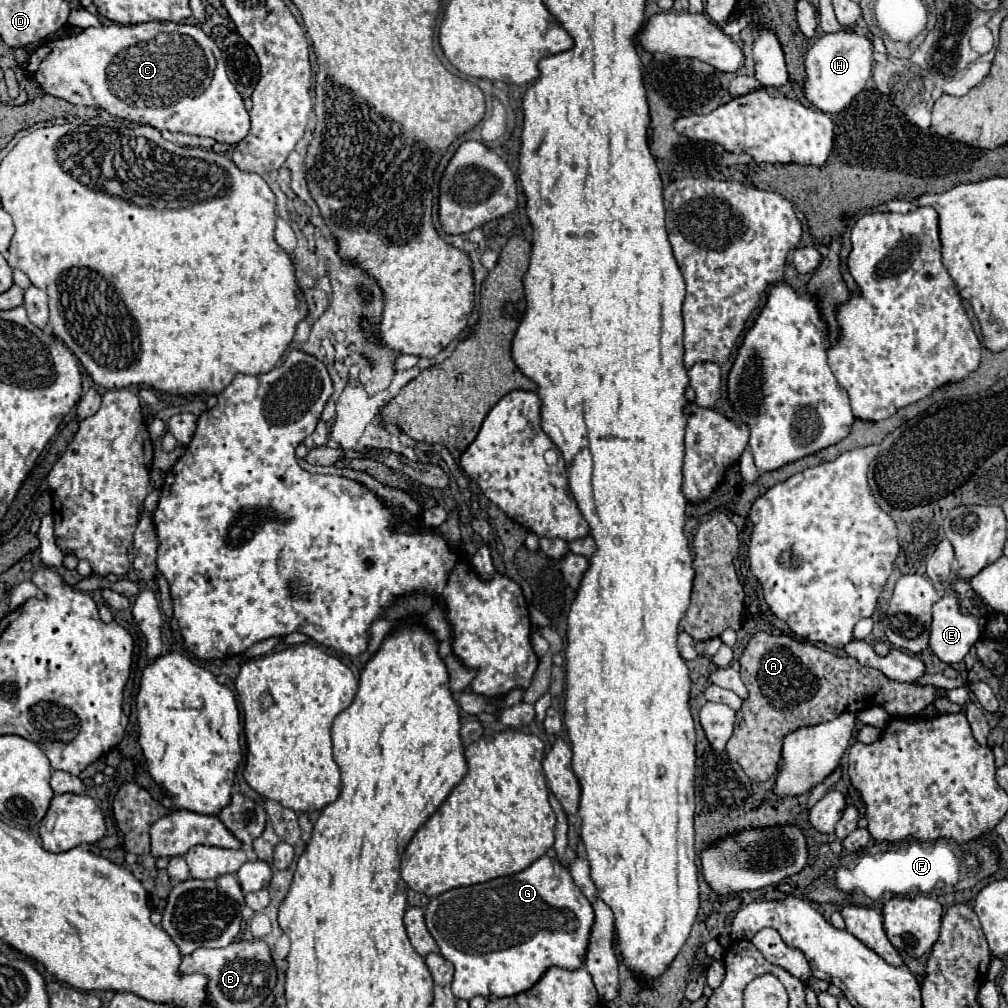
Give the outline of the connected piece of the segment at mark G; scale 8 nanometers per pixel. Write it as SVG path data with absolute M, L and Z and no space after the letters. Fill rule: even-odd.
M543 855L515 875L433 897L425 909L425 923L441 955L455 967L453 995L469 1001L475 995L519 995L551 967L579 969L585 963L595 913L573 883L569 869Z

